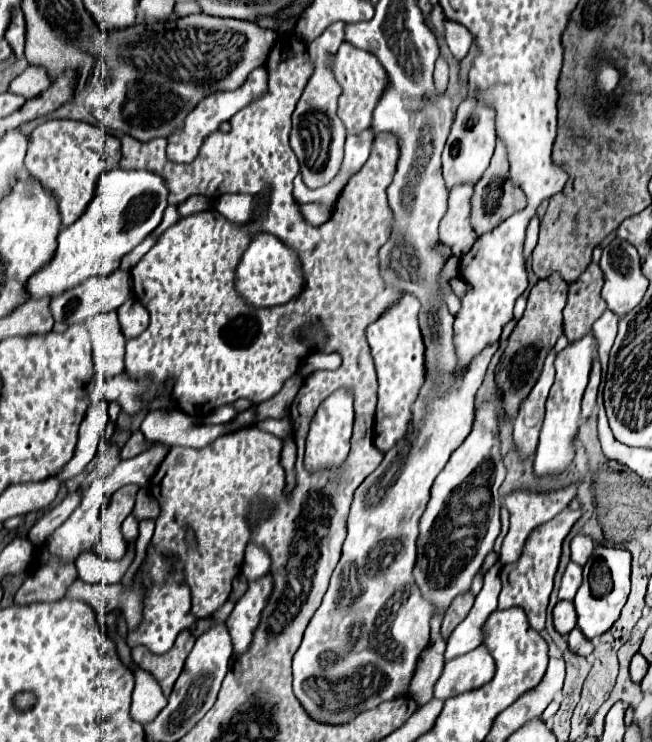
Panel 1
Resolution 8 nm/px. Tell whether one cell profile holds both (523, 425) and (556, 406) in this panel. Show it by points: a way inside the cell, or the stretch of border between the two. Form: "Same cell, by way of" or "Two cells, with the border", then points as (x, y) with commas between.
Two cells, with the border (533, 457), (540, 441), (541, 429), (545, 418), (545, 403), (555, 380), (555, 356)

